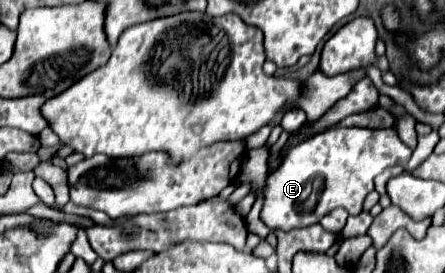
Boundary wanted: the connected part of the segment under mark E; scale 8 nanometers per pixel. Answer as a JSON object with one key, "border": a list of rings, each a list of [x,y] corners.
{"border":[[[350,127],[350,129],[332,129],[320,135],[314,135],[312,139],[306,139],[304,143],[290,149],[284,163],[276,171],[270,173],[266,179],[266,187],[262,191],[264,205],[260,219],[266,223],[270,231],[290,231],[296,227],[308,227],[312,223],[318,223],[328,211],[336,207],[344,207],[350,215],[362,213],[362,203],[366,195],[374,189],[374,177],[382,173],[384,169],[392,165],[402,165],[410,159],[412,149],[406,147],[400,139],[396,129],[364,129],[364,127]]]}

